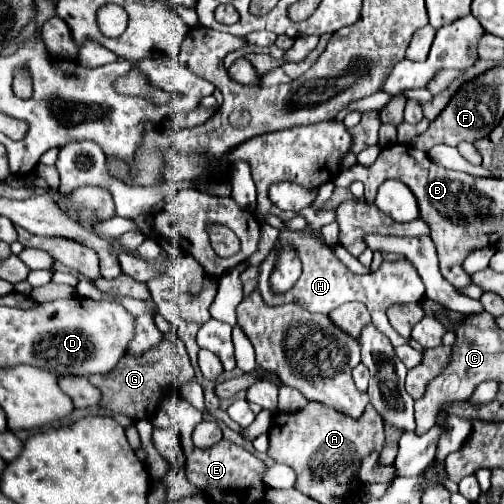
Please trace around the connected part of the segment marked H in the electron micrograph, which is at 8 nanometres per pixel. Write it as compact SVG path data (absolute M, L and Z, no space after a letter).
M303 208L299 212L299 216L303 216L307 220L307 226L303 228L303 232L281 232L279 234L279 242L291 246L297 252L297 256L301 260L301 266L303 266L303 272L301 272L299 280L295 282L295 286L291 290L281 292L281 294L273 292L273 288L269 284L269 276L271 276L271 272L275 268L277 256L275 256L275 252L269 252L267 260L261 264L261 276L259 276L259 288L257 288L263 294L263 300L269 306L281 306L281 304L287 304L287 302L299 302L307 310L321 312L321 314L329 314L333 308L337 308L337 306L341 306L345 302L357 300L357 302L363 302L369 308L373 324L391 340L393 346L407 344L407 346L411 346L411 348L415 348L419 352L425 352L425 348L421 344L415 344L413 340L399 336L389 326L389 320L387 320L387 314L385 314L385 310L387 310L387 306L391 306L391 302L413 302L413 300L421 300L425 296L423 280L419 278L419 274L411 266L411 262L405 260L405 258L401 258L397 262L383 262L377 272L371 272L367 276L357 276L343 262L339 262L339 258L331 252L331 248L325 244L325 240L321 236L321 228L325 224L333 222L335 216L331 212L317 212L313 208Z

